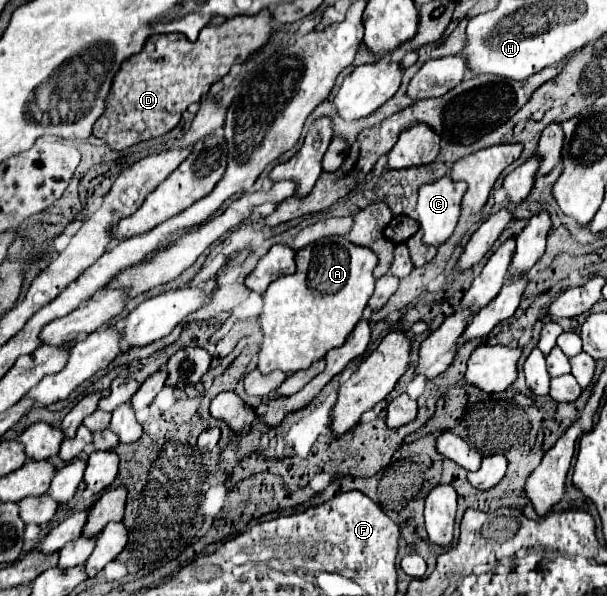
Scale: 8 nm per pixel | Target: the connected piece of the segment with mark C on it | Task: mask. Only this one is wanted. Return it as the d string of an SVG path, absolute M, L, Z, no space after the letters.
M450 176L420 188L414 218L424 234L422 242L426 246L440 246L452 236L460 216L460 202L464 192L466 184L454 182Z

